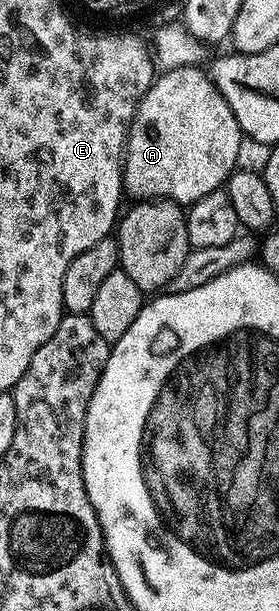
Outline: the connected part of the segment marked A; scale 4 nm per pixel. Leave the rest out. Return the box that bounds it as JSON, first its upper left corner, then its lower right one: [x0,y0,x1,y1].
[123,67,245,207]

